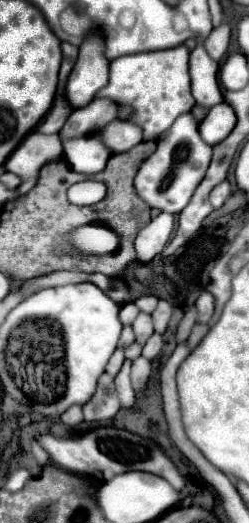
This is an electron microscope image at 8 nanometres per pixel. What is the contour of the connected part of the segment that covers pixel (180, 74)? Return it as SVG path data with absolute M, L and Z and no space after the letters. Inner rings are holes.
M179 45L175 49L117 57L115 61L111 61L109 83L99 89L95 97L107 97L115 103L131 105L133 115L129 119L143 129L143 139L157 139L173 125L173 121L181 113L191 111L191 107L195 105L189 87L189 49L185 45Z

